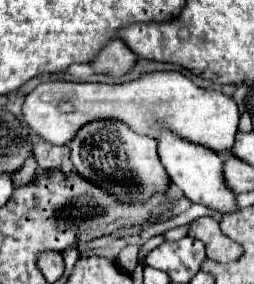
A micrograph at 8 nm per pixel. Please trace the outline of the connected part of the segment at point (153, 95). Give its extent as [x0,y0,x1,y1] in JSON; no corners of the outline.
[22,72,238,154]

